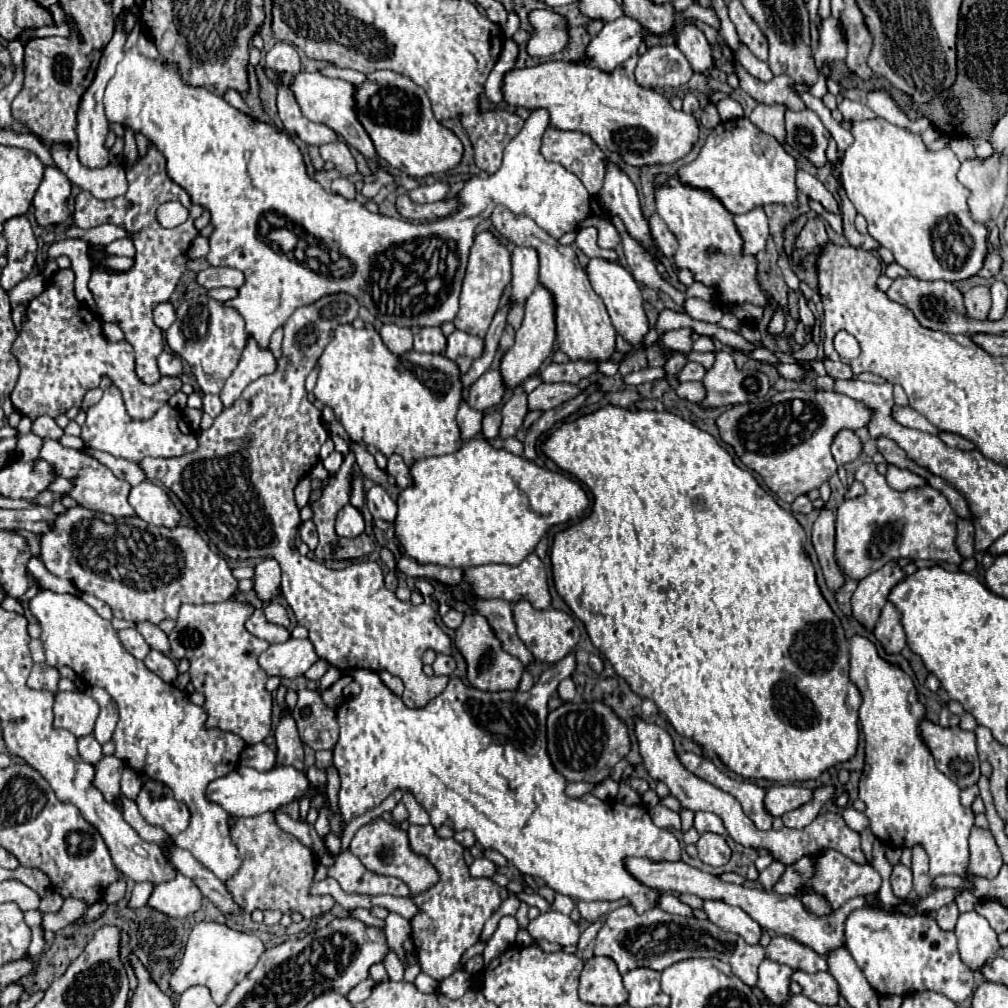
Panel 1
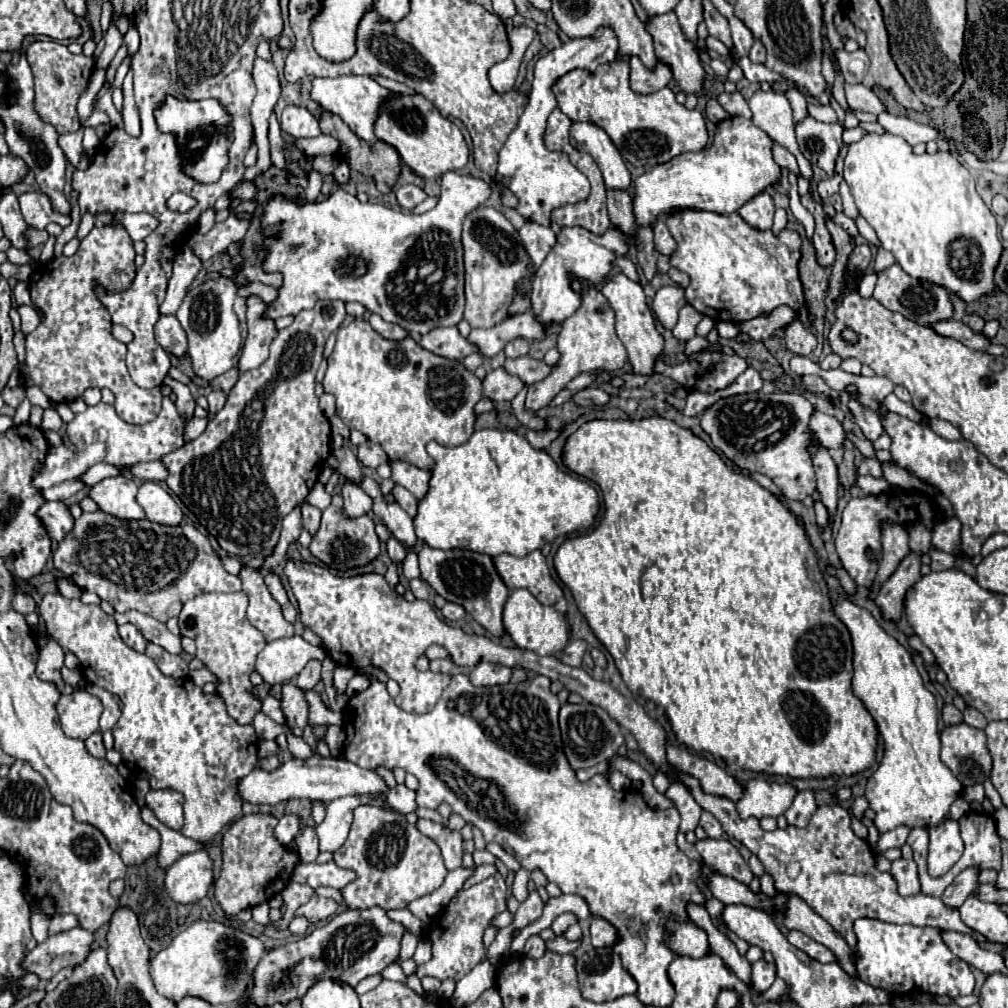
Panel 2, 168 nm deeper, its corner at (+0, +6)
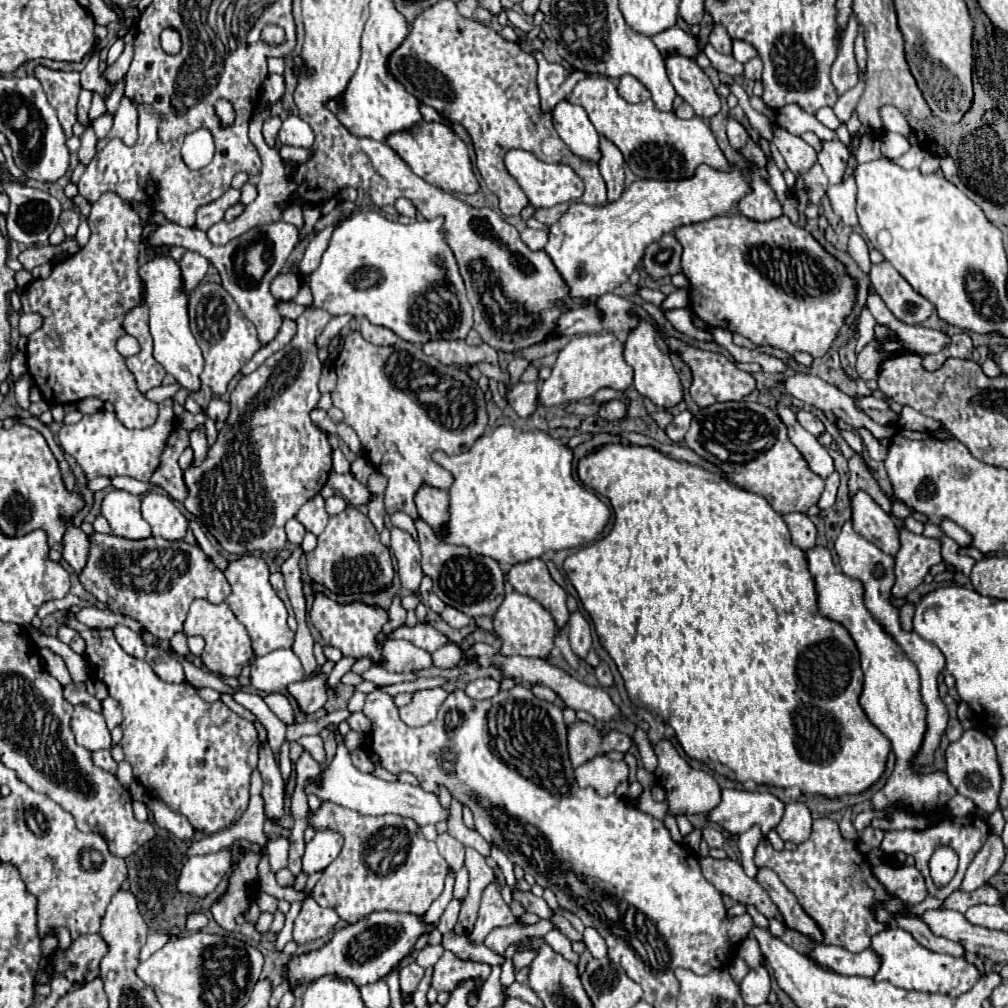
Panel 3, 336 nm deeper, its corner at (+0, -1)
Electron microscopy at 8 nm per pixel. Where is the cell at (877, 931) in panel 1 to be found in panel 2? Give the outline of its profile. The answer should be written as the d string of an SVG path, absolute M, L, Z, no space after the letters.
M858 918L854 922L856 944L856 970L860 980L874 988L886 988L892 996L928 992L940 996L964 996L974 990L974 974L970 966L954 956L942 940L940 928L898 926L874 918Z

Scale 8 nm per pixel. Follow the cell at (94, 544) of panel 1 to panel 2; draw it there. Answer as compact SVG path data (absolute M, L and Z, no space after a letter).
M102 510L82 512L82 516L74 520L70 536L66 536L66 540L62 540L62 544L58 544L58 548L54 550L52 560L56 570L64 572L82 590L96 592L102 600L110 602L116 612L138 610L160 622L178 616L184 602L198 594L242 590L242 582L238 580L238 576L232 576L224 570L218 552L210 546L208 538L200 534L194 526L164 526L150 520L118 520L116 516L110 516Z

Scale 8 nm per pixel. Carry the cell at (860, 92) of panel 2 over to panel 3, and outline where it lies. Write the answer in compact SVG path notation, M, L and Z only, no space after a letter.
M886 105L886 107L880 109L880 115L882 115L886 131L894 131L894 133L904 135L906 139L912 139L912 129L910 129L906 117L896 107L888 107Z

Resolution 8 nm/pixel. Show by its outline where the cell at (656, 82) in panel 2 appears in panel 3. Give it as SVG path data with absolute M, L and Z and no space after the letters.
M624 75L618 83L618 93L622 99L626 99L628 103L640 103L640 101L646 101L650 99L650 93L648 89L632 75Z

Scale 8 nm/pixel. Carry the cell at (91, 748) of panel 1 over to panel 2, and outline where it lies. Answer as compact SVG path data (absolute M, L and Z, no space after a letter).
M94 732L90 738L84 740L84 744L86 744L86 750L88 750L94 758L104 758L106 748L104 748L104 744L102 744L102 734L100 734L100 732Z

